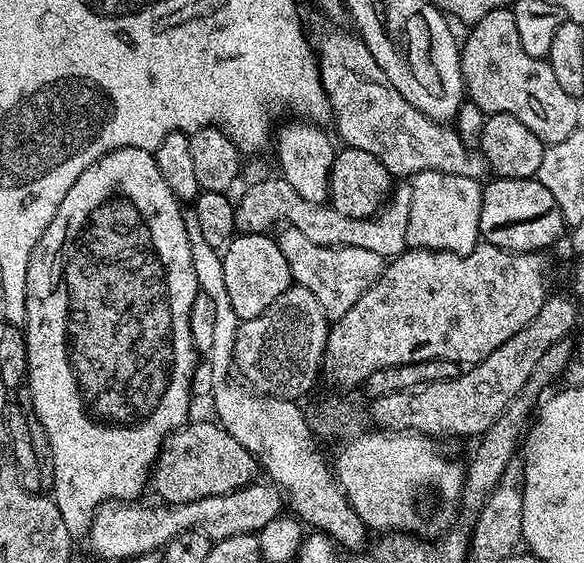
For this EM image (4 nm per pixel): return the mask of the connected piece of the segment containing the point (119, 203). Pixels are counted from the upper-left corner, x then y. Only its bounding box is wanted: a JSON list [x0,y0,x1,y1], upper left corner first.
[24,148,200,538]

